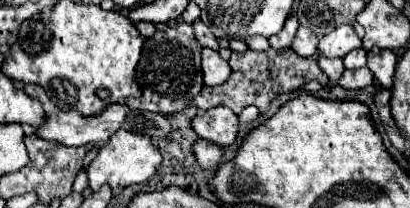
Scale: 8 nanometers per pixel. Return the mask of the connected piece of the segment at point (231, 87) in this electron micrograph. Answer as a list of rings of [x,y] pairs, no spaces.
[[[291,47],[281,49],[281,51],[243,51],[243,53],[233,53],[231,55],[231,77],[223,85],[217,87],[203,87],[201,93],[195,97],[195,107],[207,111],[211,107],[225,105],[231,111],[239,113],[247,105],[255,105],[261,113],[269,109],[269,103],[281,95],[281,93],[291,93],[299,87],[303,87],[307,81],[317,79],[321,85],[329,83],[329,77],[317,67],[315,57],[299,57]]]

